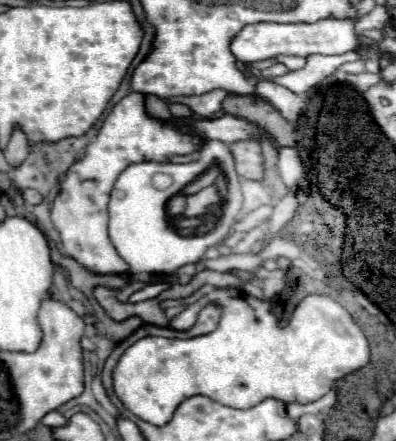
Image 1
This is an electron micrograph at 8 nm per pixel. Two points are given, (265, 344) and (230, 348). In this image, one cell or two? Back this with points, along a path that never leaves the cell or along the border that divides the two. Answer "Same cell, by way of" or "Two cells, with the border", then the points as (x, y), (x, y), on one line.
Same cell, by way of (248, 344)

